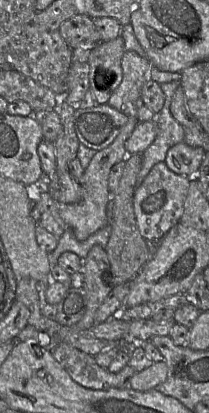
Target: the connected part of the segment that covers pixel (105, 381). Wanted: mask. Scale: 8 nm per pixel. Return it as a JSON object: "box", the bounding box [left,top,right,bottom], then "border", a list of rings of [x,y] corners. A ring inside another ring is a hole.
{"box":[50,343,136,390],"border":[[[66,343],[55,346],[50,352],[71,378],[85,388],[94,390],[131,388],[131,378],[136,371],[130,365],[126,365],[117,373],[111,373],[97,365],[93,356]]]}

